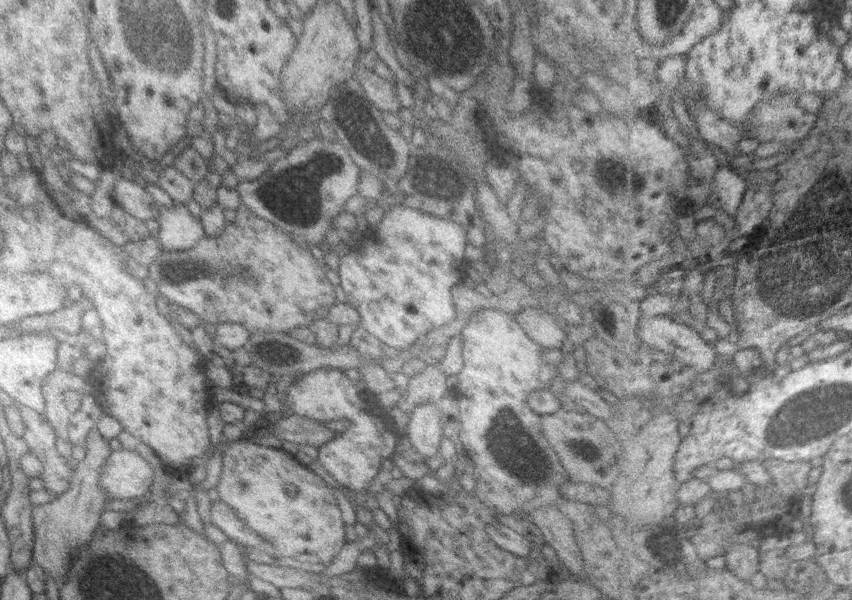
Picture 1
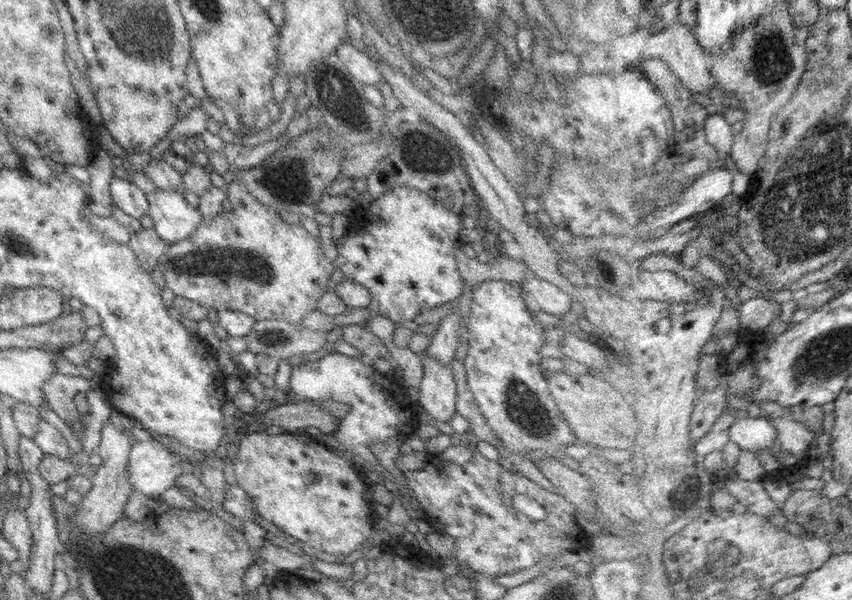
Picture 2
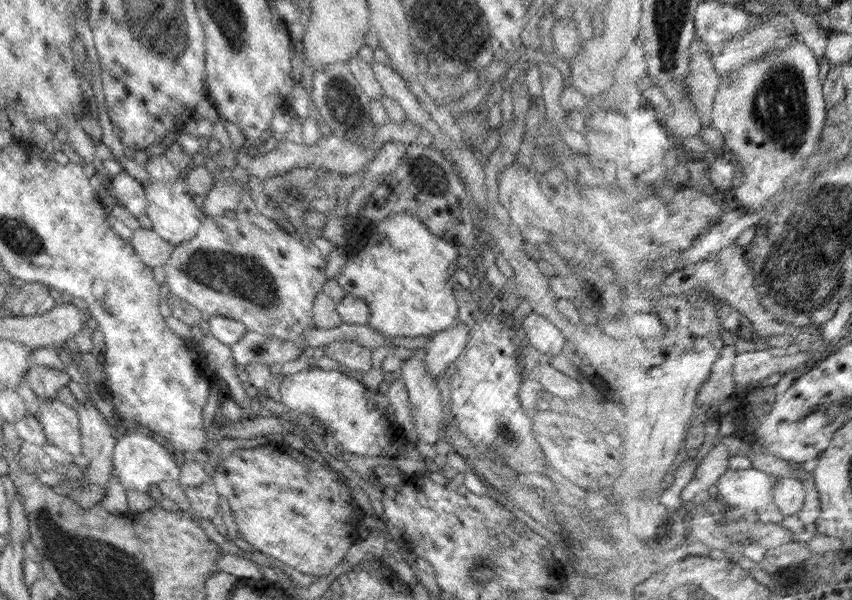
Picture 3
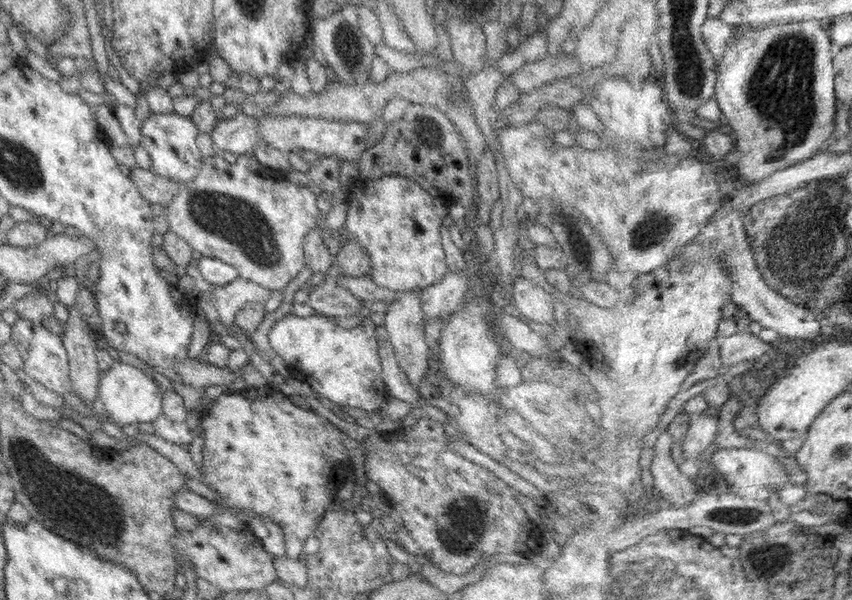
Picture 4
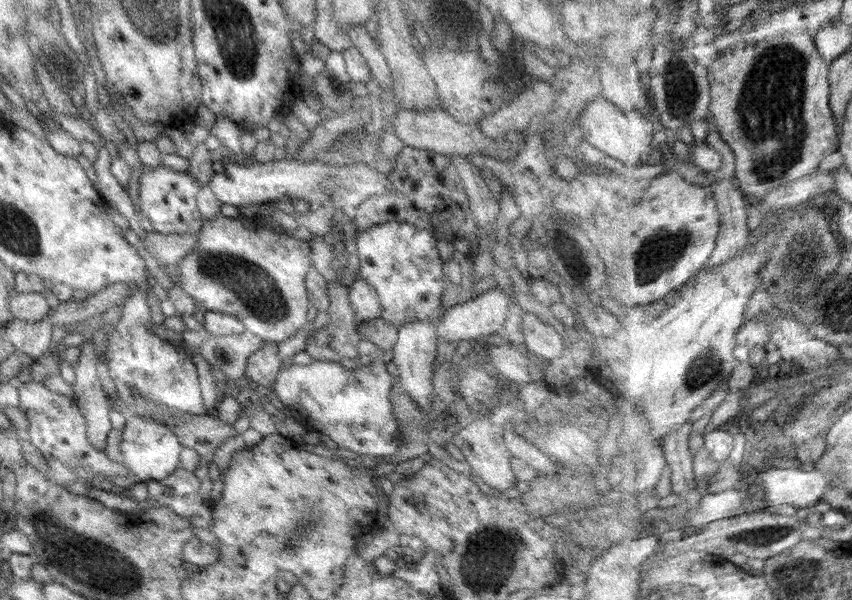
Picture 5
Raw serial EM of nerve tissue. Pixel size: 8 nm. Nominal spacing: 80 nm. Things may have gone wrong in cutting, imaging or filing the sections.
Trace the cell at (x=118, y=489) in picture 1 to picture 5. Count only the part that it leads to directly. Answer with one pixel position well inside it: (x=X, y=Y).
(x=149, y=451)

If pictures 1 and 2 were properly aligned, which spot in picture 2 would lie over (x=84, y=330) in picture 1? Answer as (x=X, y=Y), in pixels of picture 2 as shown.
(x=91, y=333)

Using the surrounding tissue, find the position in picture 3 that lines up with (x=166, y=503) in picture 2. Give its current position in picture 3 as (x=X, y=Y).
(x=145, y=505)

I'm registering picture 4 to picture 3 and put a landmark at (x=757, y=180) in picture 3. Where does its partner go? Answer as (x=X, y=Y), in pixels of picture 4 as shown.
(x=759, y=161)

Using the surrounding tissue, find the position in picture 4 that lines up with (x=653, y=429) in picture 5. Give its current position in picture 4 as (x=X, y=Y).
(x=638, y=402)

